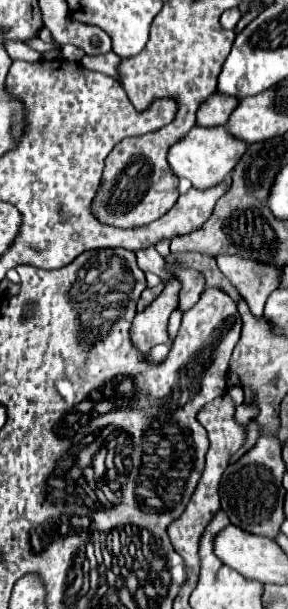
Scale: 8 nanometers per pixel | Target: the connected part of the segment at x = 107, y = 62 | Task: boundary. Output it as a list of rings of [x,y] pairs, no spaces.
[[[111,51],[111,53],[107,53],[107,55],[101,55],[101,57],[83,57],[81,59],[81,63],[87,67],[87,69],[93,69],[93,71],[101,71],[101,73],[105,73],[105,75],[111,75],[117,83],[121,83],[119,81],[119,71],[117,71],[117,67],[119,67],[119,61],[121,57],[115,57],[115,53]]]

